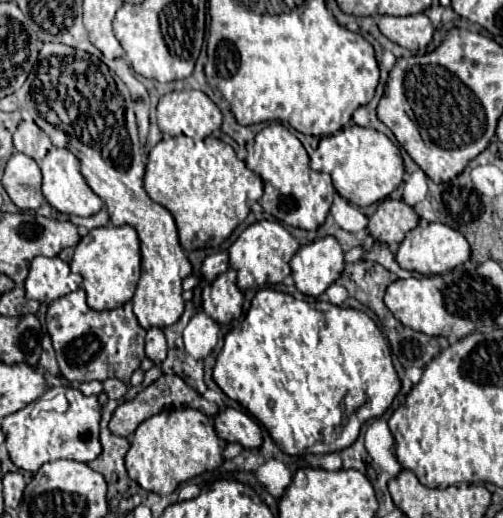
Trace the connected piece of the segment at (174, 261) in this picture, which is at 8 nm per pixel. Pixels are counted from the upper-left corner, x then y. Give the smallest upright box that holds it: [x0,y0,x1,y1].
[26,42,192,328]

